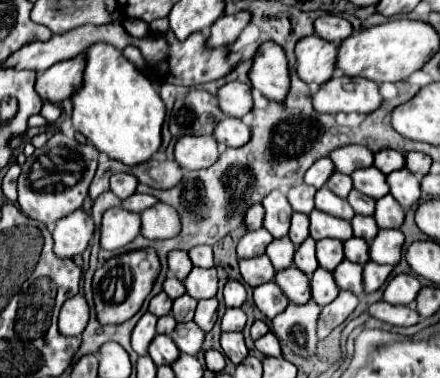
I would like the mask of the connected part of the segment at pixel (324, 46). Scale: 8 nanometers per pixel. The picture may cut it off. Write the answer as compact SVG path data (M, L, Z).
M309 35L301 39L295 47L295 55L299 61L297 75L305 83L323 85L333 77L335 59L337 59L337 43L329 43L317 35Z

